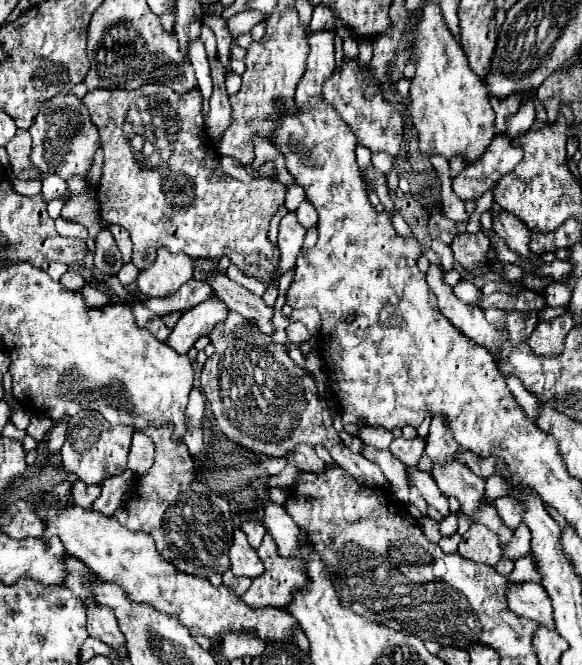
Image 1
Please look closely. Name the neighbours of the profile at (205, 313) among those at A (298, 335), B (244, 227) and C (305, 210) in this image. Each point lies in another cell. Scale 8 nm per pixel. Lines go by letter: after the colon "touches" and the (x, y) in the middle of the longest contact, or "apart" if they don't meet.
A: apart
B: apart
C: apart

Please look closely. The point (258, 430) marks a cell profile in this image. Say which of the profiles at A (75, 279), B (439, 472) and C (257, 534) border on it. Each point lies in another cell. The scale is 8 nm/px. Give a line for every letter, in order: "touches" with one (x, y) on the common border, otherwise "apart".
A: apart
B: apart
C: apart

